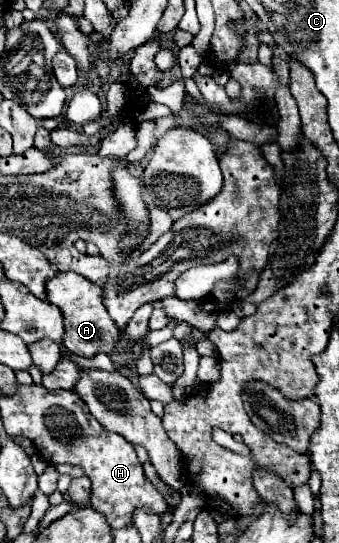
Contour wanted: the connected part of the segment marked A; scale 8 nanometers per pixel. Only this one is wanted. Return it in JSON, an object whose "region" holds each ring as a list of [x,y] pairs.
{"region":[[[59,272],[57,276],[53,276],[47,282],[47,300],[55,306],[59,306],[59,310],[63,312],[63,320],[65,320],[65,336],[61,340],[61,344],[65,346],[65,350],[77,354],[77,356],[85,356],[85,358],[95,358],[99,352],[111,354],[119,340],[121,340],[121,332],[117,330],[115,322],[109,318],[103,302],[101,302],[101,286],[89,282],[87,278],[83,278],[77,272]]]}

